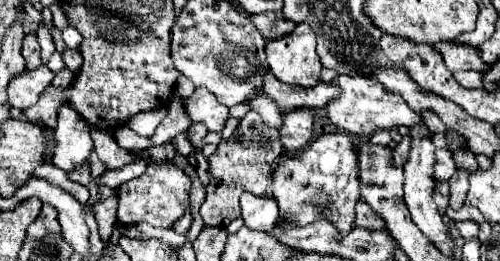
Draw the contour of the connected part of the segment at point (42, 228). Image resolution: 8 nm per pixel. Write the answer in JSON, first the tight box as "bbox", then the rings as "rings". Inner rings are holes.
{"bbox":[28,205,60,237],"rings":[[[44,205],[40,217],[28,227],[28,237],[44,237],[48,233],[58,233],[60,223],[56,221],[56,211],[52,205]]]}

